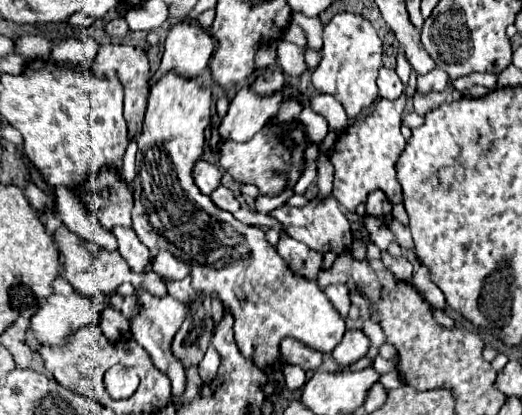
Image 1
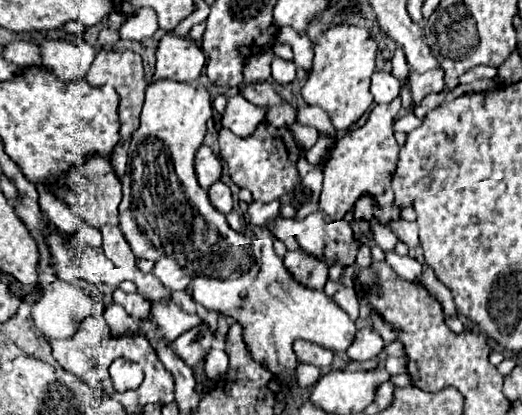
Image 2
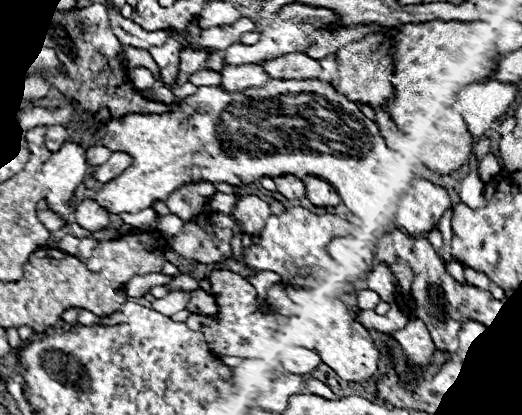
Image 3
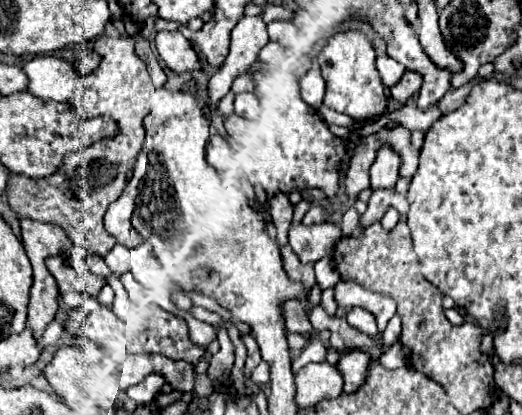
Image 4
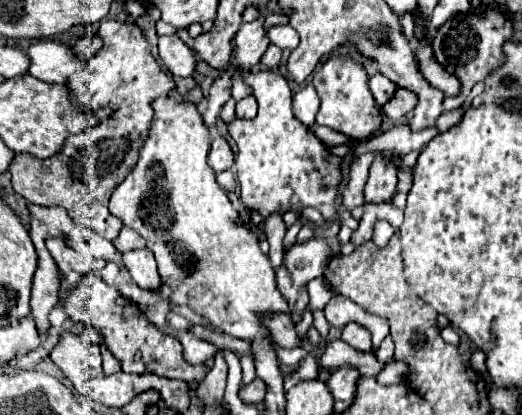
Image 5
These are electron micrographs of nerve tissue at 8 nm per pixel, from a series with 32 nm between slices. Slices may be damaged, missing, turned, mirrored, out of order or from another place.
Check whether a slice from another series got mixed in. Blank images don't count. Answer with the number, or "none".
none

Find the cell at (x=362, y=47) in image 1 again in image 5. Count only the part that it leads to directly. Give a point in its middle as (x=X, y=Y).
(x=343, y=86)

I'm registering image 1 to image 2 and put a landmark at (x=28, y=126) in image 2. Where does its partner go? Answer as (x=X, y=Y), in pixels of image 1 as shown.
(x=43, y=123)

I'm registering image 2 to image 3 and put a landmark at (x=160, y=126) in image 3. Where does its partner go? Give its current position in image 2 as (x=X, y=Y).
(x=254, y=327)

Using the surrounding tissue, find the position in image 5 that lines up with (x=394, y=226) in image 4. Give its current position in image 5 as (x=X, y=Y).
(x=388, y=244)

